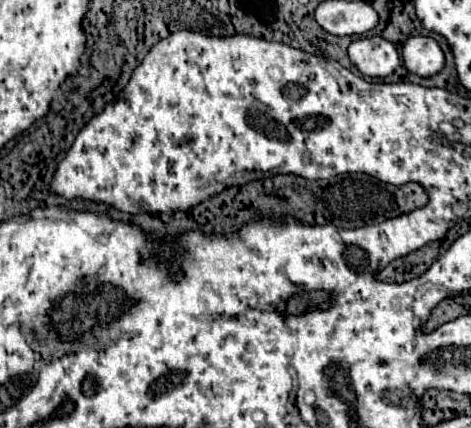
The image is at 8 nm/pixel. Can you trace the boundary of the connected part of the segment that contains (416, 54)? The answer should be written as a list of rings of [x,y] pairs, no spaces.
[[[411,36],[403,44],[403,62],[417,76],[433,76],[445,66],[441,46],[429,36]]]

